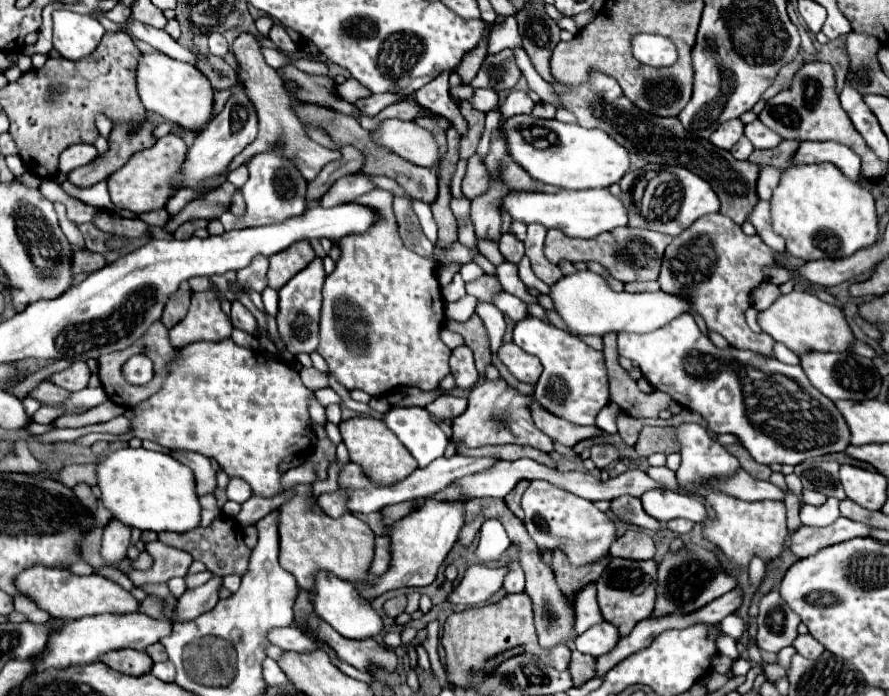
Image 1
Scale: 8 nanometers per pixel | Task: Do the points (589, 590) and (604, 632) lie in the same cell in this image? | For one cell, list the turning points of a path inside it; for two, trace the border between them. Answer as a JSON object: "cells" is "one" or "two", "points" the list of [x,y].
{"cells":"two","points":[[576,635],[581,635],[581,633],[587,631],[589,627],[592,627],[593,625],[598,625],[599,623],[602,623],[604,620]]}

